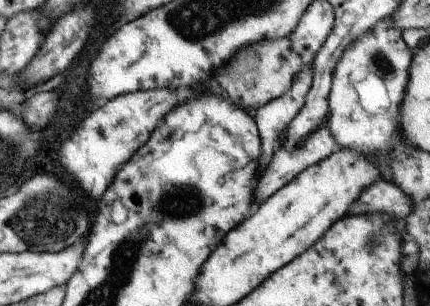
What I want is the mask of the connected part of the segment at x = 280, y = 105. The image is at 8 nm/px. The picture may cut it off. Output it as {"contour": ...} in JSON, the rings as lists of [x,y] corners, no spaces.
{"contour":[[[312,64],[305,66],[296,79],[293,81],[291,90],[288,90],[283,96],[279,96],[265,106],[261,106],[255,114],[255,122],[259,124],[261,132],[262,153],[259,158],[259,170],[265,170],[267,164],[271,162],[275,150],[281,145],[281,132],[286,132],[295,115],[305,104],[305,98],[311,88],[313,80]]]}

